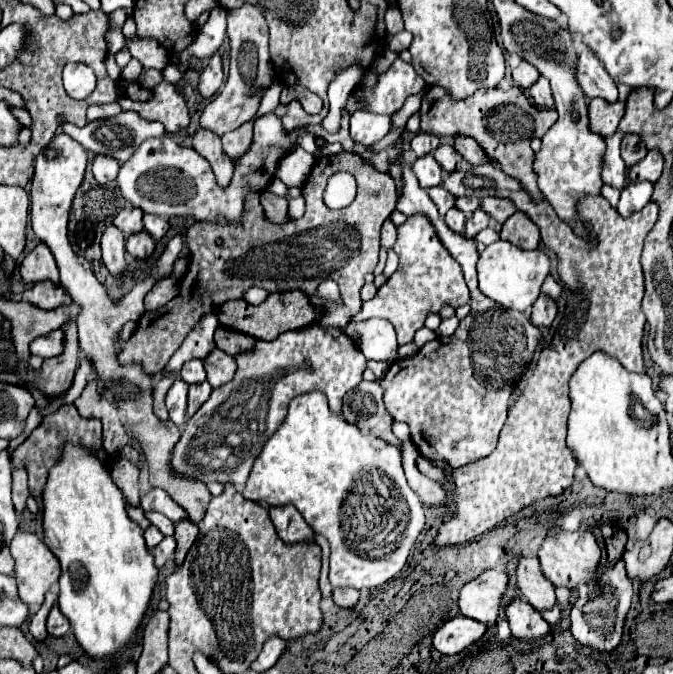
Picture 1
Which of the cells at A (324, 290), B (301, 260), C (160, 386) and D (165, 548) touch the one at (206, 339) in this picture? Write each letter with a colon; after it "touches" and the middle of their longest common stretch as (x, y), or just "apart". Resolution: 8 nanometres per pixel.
A: apart
B: touches (184, 340)
C: touches (169, 374)
D: apart

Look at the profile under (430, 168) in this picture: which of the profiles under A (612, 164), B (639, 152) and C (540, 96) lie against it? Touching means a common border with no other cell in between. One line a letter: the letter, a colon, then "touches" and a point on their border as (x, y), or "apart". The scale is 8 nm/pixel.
A: apart
B: apart
C: apart

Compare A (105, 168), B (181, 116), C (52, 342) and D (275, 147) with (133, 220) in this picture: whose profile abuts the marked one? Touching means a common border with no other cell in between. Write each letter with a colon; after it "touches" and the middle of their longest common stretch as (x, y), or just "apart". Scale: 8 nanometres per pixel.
A: apart
B: apart
C: apart
D: touches (140, 208)

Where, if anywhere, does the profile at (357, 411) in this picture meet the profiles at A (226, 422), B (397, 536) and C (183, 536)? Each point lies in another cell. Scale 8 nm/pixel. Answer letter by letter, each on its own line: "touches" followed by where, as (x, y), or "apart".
A: touches (344, 396)
B: touches (370, 433)
C: apart

